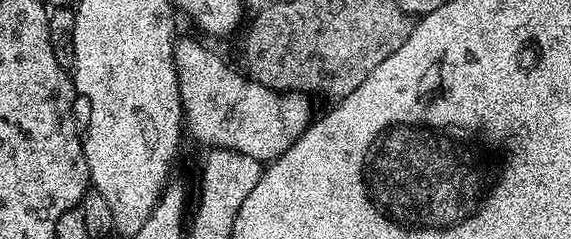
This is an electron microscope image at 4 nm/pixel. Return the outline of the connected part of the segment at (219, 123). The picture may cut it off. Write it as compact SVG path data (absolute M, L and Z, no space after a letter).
M181 37L177 41L175 64L187 131L189 129L191 134L208 148L230 149L266 164L280 158L282 152L288 151L308 125L311 125L313 114L309 95L266 88L241 71L236 72L220 55L192 38Z

